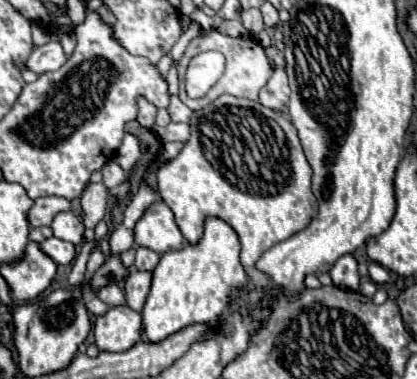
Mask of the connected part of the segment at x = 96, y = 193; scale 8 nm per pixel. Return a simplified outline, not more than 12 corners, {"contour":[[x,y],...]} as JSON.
{"contour":[[103,183],[87,185],[81,195],[83,224],[95,229],[109,205]]}

